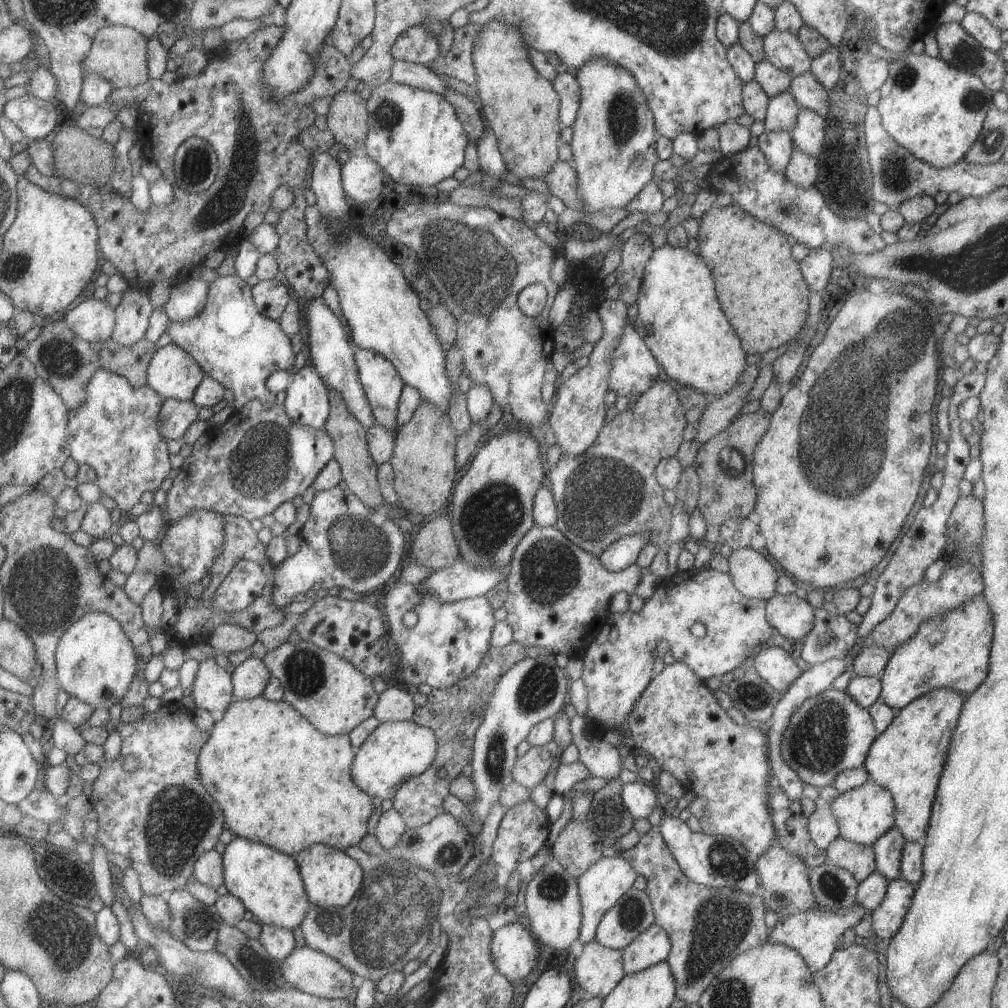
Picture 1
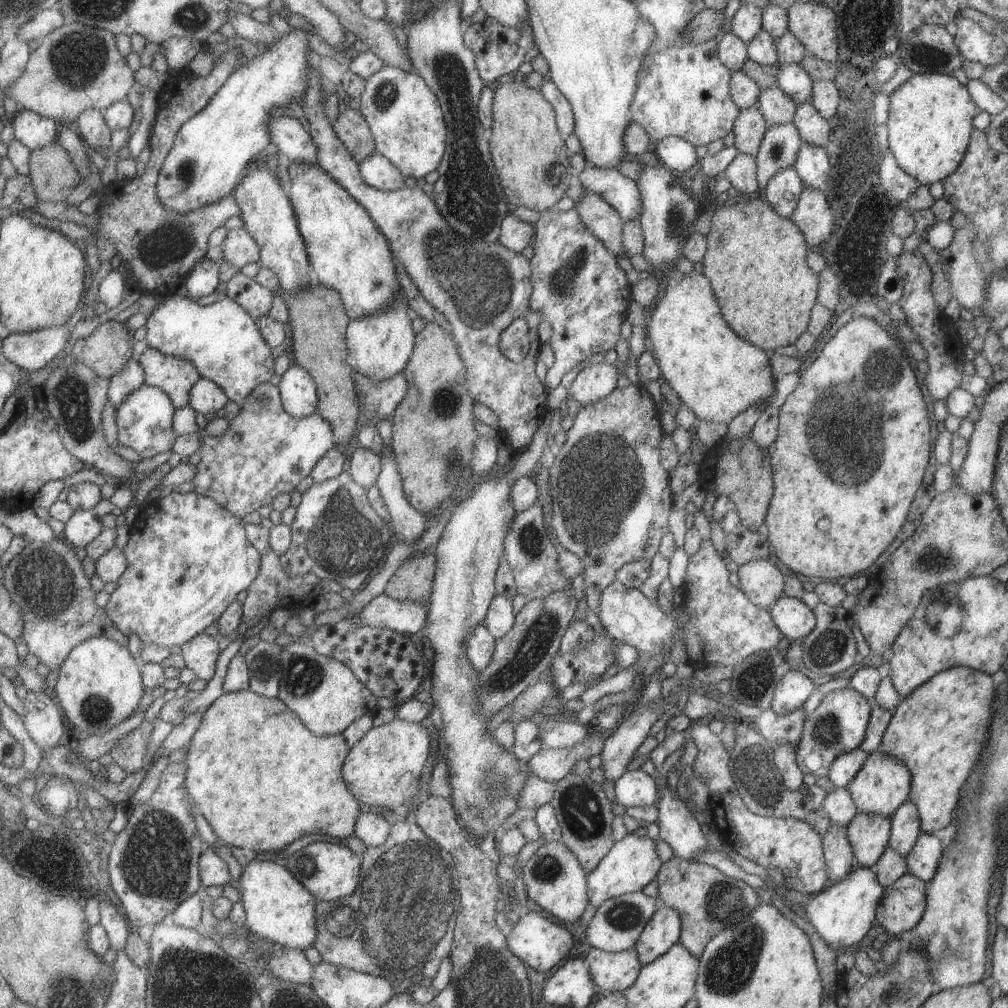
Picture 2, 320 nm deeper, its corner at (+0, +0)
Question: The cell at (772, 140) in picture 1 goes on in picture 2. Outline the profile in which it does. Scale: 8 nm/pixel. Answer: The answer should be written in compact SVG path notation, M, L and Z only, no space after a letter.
M787 166L787 168L781 168L777 174L773 174L769 178L769 182L765 182L762 199L779 216L790 218L793 210L795 210L803 186L797 172L791 166Z

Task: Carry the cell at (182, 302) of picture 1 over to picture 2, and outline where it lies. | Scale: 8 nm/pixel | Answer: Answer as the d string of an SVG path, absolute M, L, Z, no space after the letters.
M209 258L195 264L185 282L188 296L197 300L217 291L217 286L221 283L219 282L219 272L221 272L220 264L209 260Z

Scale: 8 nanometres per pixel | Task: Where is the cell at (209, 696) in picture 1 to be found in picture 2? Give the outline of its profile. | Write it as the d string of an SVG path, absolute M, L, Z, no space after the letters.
M200 633L186 644L182 652L186 667L192 669L197 678L207 683L215 678L221 648L218 637Z

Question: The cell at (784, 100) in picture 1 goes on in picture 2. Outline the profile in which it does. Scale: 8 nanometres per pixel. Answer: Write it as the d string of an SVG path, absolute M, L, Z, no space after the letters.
M792 122L766 126L758 154L755 157L759 191L765 189L765 182L769 182L769 178L777 174L781 168L795 165L801 142Z

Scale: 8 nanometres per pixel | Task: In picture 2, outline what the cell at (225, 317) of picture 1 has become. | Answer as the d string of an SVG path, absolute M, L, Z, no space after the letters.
M172 292L172 295L163 304L148 314L147 319L149 346L167 355L189 360L202 373L202 378L207 378L214 384L219 384L225 390L229 399L240 407L243 407L243 404L249 398L249 394L257 386L269 382L275 376L273 348L265 340L265 336L261 334L257 319L253 318L239 302L235 302L227 296L220 298L211 305L201 306L189 296L178 296Z

